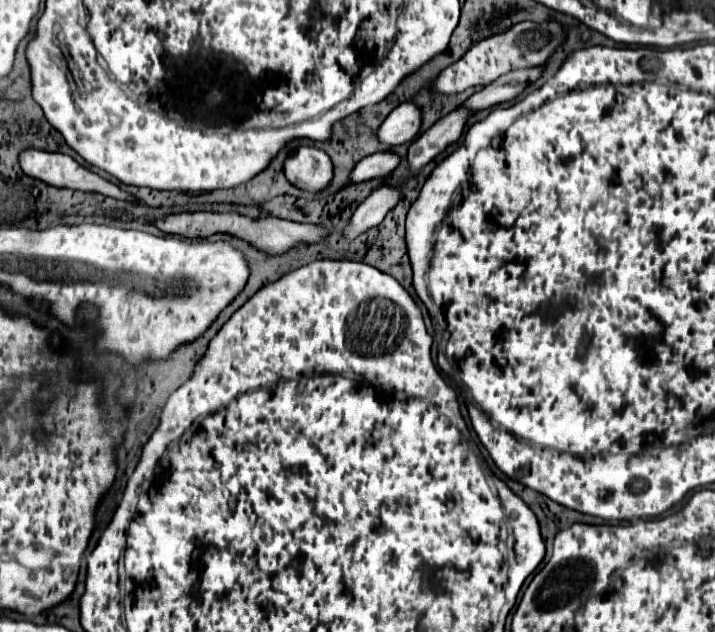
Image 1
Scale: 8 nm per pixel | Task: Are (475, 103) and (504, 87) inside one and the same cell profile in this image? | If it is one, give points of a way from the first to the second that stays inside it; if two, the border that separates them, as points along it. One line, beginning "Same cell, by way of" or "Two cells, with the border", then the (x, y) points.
Same cell, by way of (490, 96)

